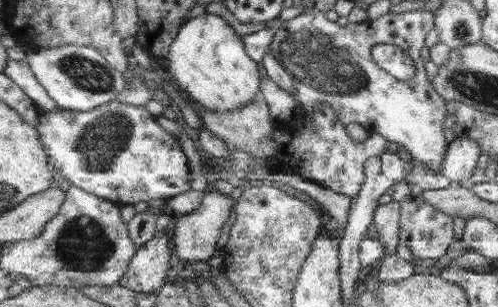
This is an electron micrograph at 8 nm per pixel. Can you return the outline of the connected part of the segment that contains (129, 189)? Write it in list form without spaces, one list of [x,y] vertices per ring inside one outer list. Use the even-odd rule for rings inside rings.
[[[118,100],[94,108],[88,112],[56,108],[54,112],[39,113],[38,133],[44,148],[50,155],[55,173],[68,179],[72,185],[86,189],[119,205],[132,205],[148,200],[169,200],[192,190],[193,176],[190,175],[186,154],[181,151],[178,138],[164,130],[144,107],[122,104]]]

